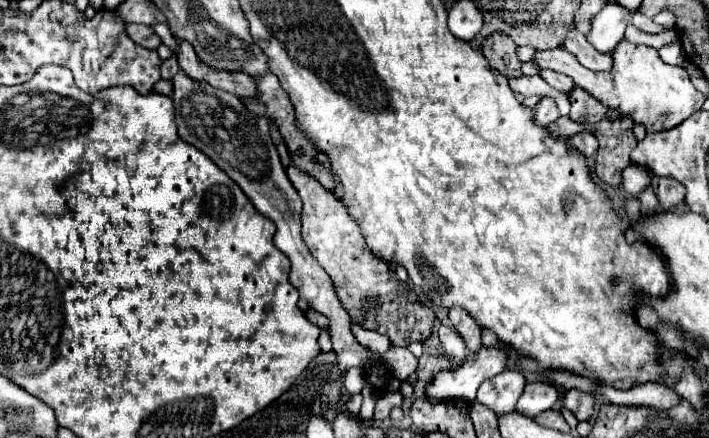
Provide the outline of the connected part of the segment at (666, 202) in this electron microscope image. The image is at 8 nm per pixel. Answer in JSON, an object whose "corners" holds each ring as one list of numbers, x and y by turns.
{"corners":[[653,175,651,189,655,191,655,195,657,195,663,209,673,209,673,207,681,205,683,199,685,199,685,187,673,177,657,177,657,175]]}

